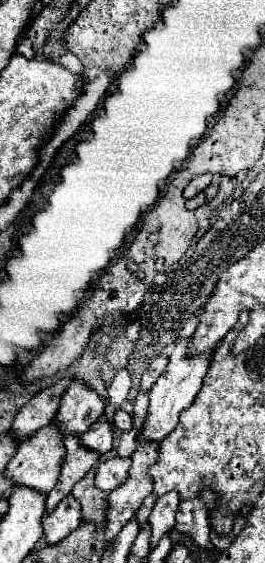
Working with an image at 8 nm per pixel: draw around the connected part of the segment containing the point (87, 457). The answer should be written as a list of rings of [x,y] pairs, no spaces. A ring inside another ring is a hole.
[[[68,434],[64,438],[64,446],[66,446],[68,454],[64,458],[58,482],[46,498],[46,512],[52,512],[56,508],[56,504],[72,492],[72,486],[100,460],[100,454],[82,446],[80,436],[76,436],[76,434]]]

